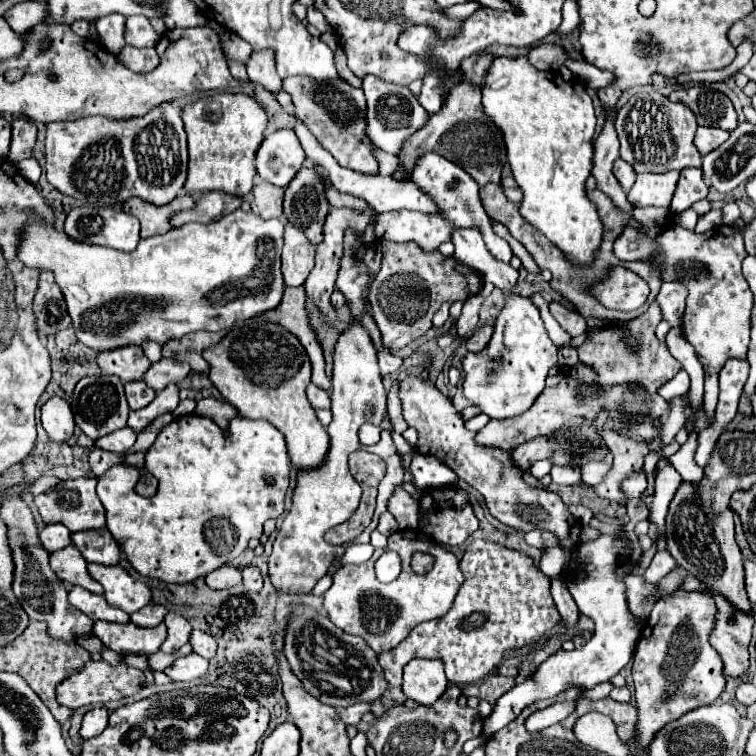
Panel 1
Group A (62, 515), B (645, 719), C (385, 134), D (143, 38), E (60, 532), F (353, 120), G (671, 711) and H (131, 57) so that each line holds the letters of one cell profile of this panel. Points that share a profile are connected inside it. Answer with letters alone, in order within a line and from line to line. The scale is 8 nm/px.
A
B G
C
D
E
F
H

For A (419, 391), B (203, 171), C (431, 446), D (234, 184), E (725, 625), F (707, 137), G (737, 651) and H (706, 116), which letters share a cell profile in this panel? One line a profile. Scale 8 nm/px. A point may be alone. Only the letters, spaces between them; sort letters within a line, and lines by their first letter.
A C
B D
E G
F
H

